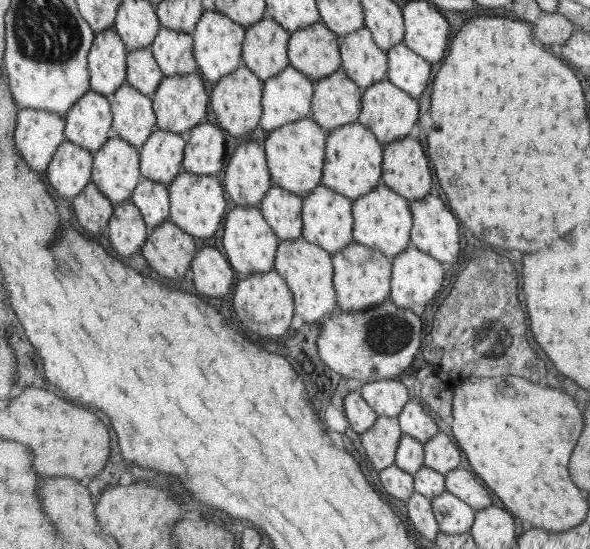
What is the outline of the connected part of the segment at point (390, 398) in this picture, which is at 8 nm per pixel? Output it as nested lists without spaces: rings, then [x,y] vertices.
[[[397,378],[363,382],[360,391],[378,416],[397,418],[410,400],[408,388]]]

